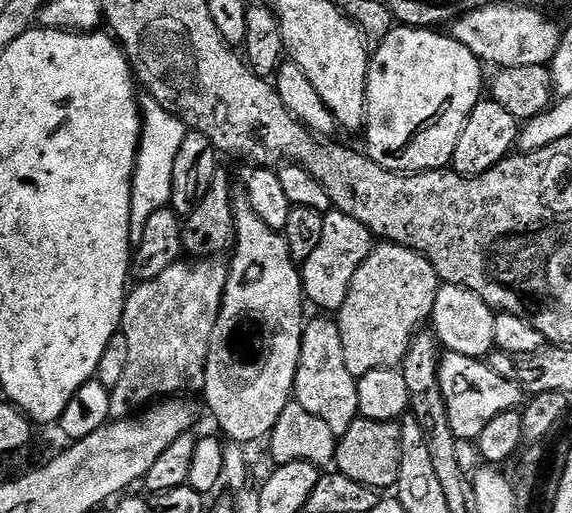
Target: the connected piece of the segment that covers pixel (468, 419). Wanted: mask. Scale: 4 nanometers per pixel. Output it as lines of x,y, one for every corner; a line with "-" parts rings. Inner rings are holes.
446,352
442,356
439,383
443,399
447,403
451,429
463,441
476,442
483,427
487,427
487,423
491,423
495,415
517,409
523,401
523,390
513,381
503,379
503,375
495,375
495,371
491,371
491,367
484,360
458,353

